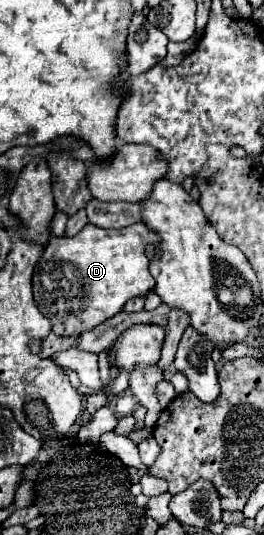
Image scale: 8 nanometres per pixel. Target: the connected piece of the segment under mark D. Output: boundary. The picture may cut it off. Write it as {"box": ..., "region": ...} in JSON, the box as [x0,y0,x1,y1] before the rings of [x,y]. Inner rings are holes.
{"box":[32,223,160,337],"region":[[[88,223],[74,237],[52,237],[32,277],[34,301],[42,315],[50,319],[52,333],[60,337],[82,335],[120,313],[126,301],[148,295],[154,289],[154,277],[148,269],[150,259],[146,255],[148,245],[158,249],[160,239],[144,223],[124,229],[102,229]]]}

